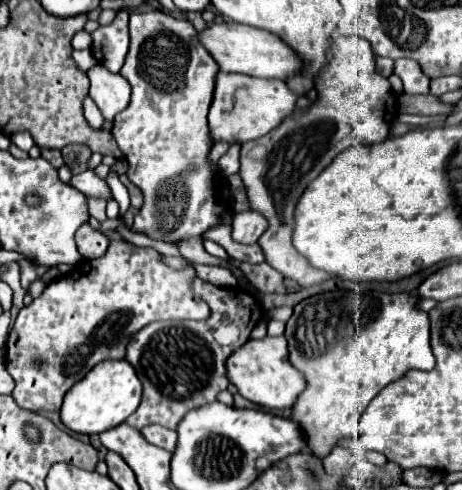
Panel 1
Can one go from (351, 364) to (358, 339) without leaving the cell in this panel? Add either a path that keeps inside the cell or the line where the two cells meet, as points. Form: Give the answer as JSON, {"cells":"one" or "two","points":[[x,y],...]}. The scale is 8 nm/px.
{"cells":"one","points":[[352,352]]}

